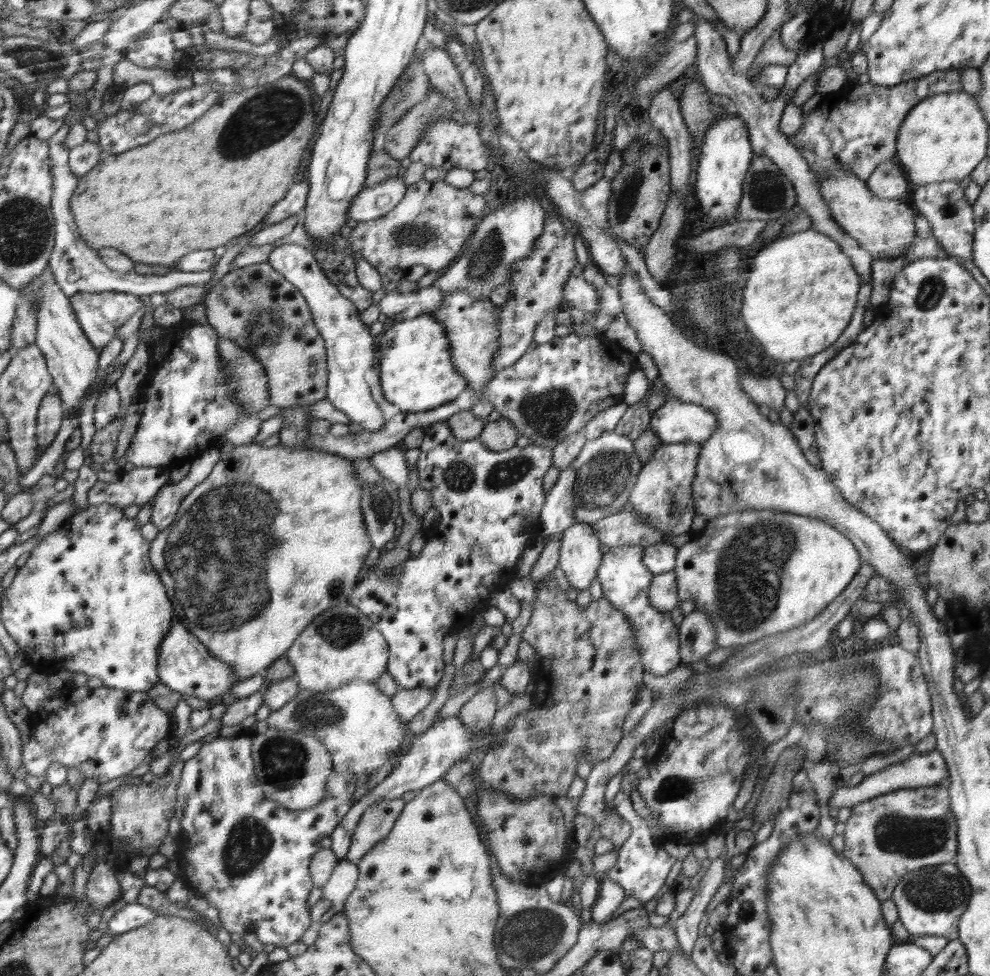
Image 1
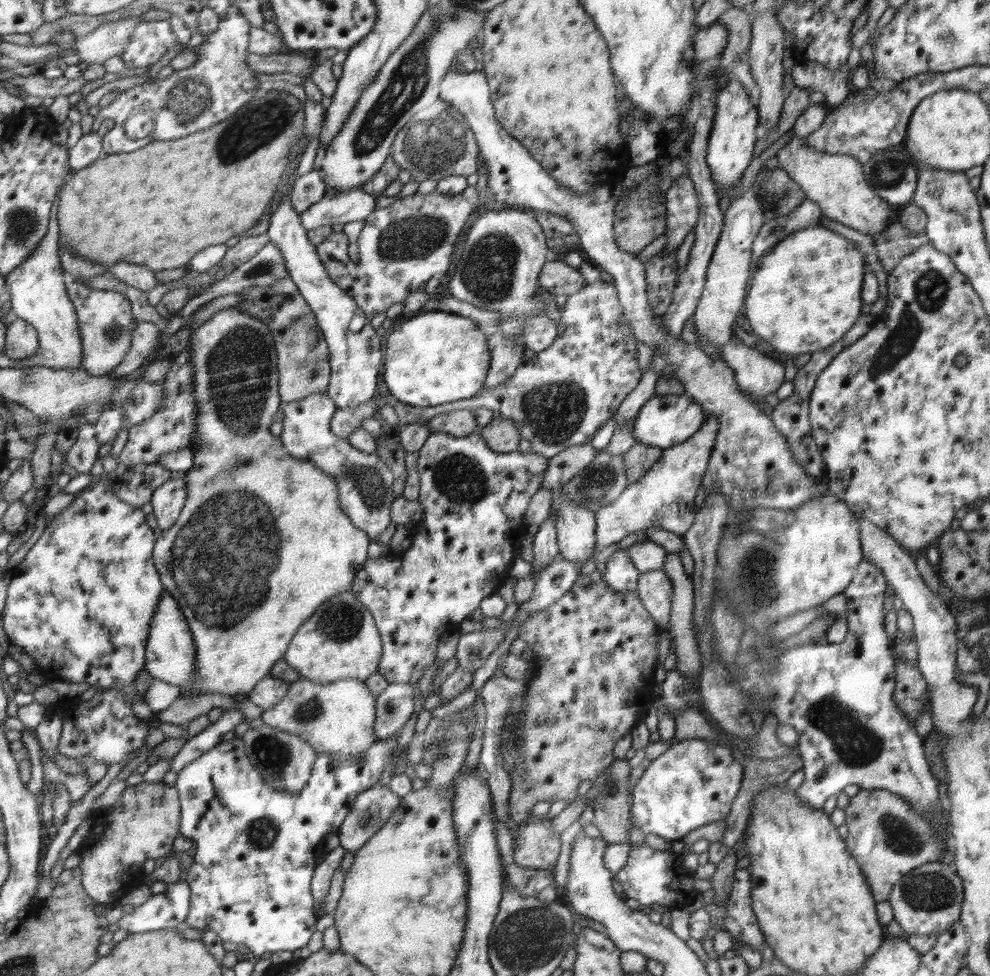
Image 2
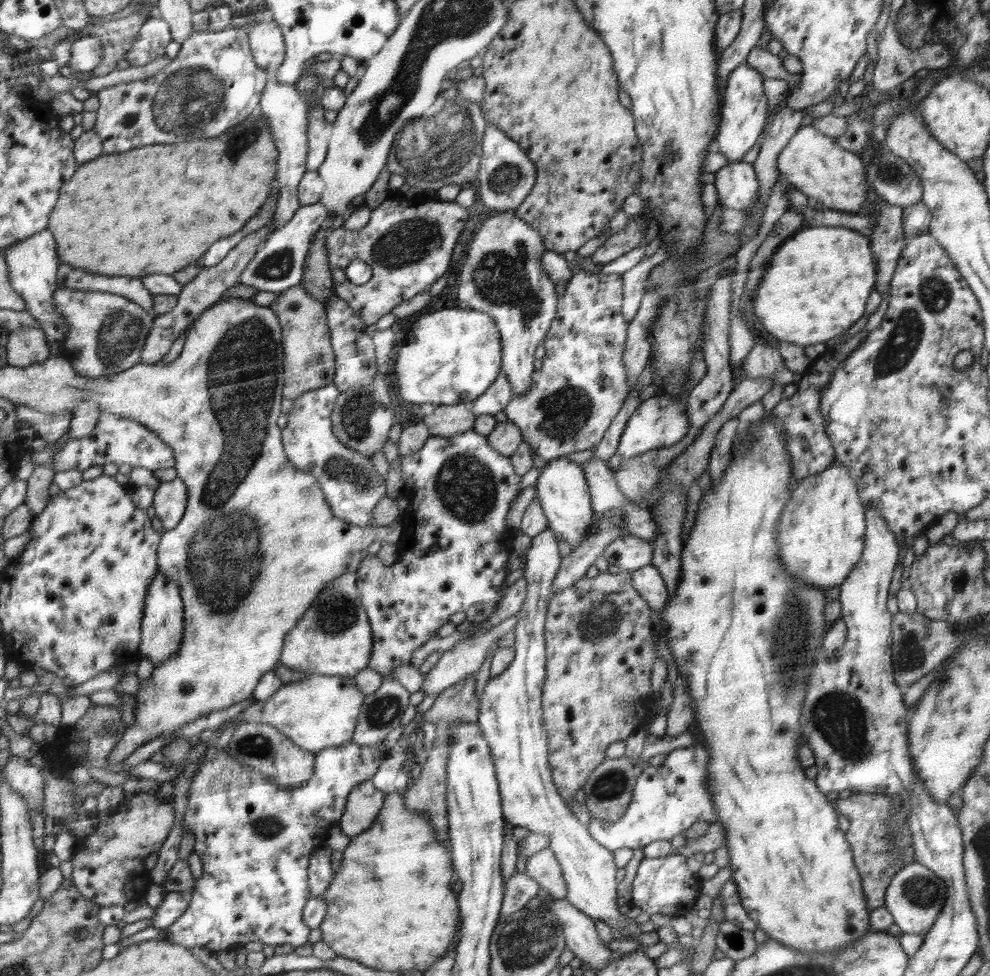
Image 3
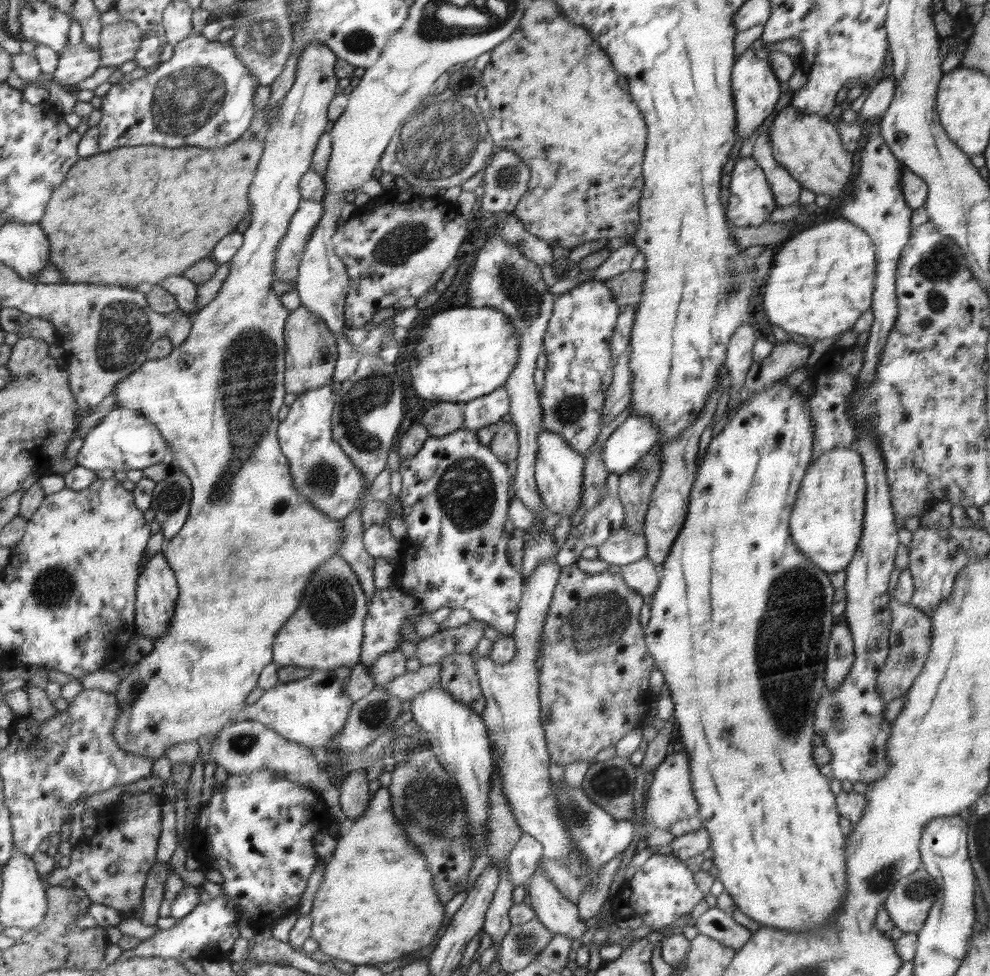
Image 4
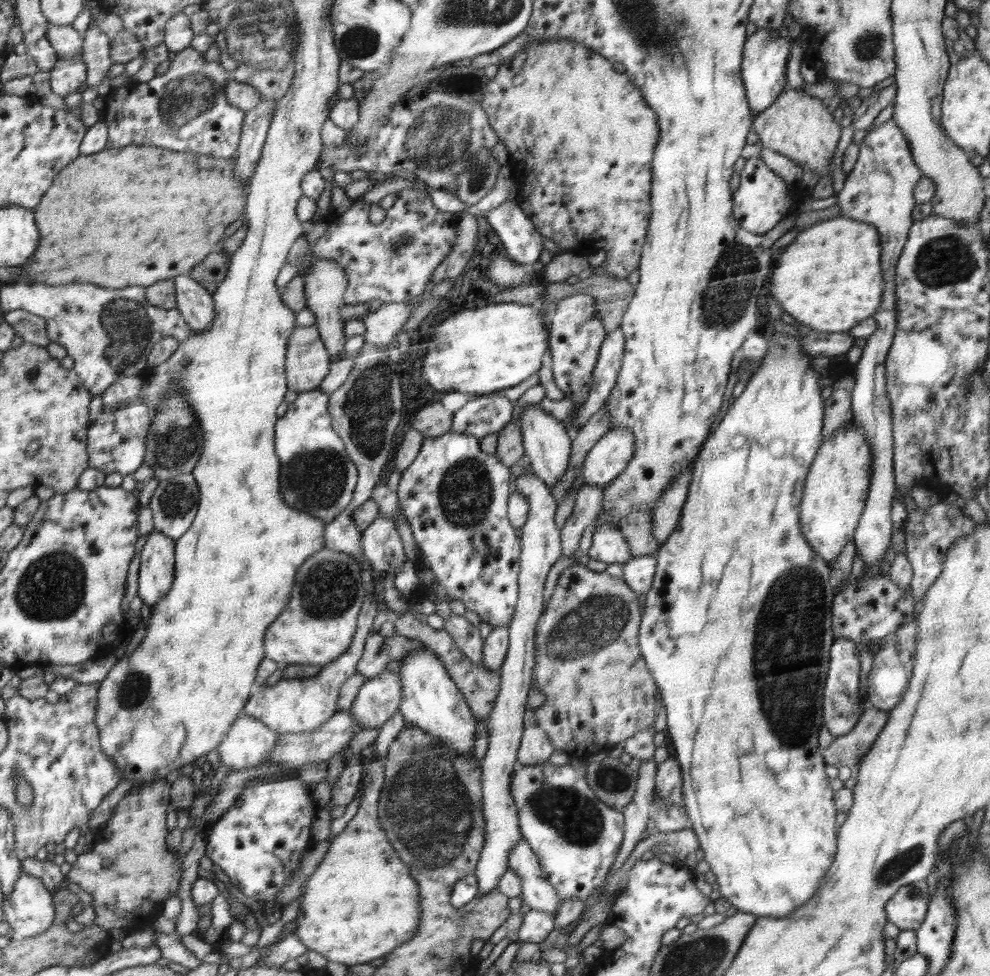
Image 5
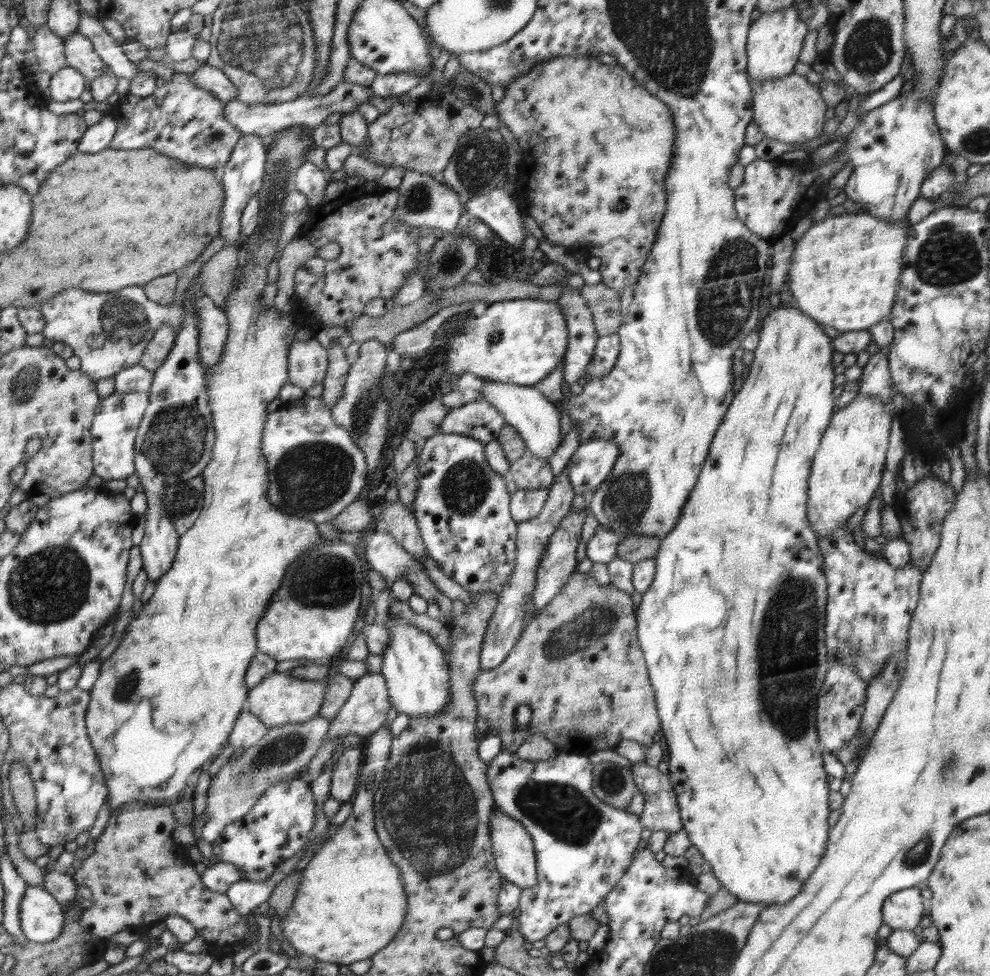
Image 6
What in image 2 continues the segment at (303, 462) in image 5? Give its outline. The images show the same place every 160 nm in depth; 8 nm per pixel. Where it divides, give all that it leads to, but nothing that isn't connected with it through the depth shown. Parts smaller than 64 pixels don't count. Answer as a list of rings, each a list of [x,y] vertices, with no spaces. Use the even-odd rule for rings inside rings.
[[[316,392],[305,399],[282,403],[283,430],[279,438],[290,456],[310,462],[337,480],[342,510],[369,538],[378,538],[390,524],[391,507],[396,498],[392,485],[395,477],[376,453],[354,448],[345,438],[332,431],[332,418],[337,412],[336,402],[328,392]]]

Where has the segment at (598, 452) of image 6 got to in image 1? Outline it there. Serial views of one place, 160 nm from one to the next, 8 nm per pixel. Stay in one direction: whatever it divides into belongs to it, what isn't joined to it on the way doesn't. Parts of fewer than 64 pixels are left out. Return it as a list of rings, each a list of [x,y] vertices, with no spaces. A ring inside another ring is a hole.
[[[668,398],[651,414],[649,428],[663,443],[708,440],[717,429],[718,419],[706,407]]]

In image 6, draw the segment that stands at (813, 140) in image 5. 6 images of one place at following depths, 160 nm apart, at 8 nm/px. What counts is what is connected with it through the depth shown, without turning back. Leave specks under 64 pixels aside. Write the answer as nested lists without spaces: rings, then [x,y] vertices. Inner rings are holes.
[[[794,71],[782,78],[750,81],[753,96],[753,121],[766,137],[786,144],[802,144],[821,136],[826,118],[827,106],[817,85]]]

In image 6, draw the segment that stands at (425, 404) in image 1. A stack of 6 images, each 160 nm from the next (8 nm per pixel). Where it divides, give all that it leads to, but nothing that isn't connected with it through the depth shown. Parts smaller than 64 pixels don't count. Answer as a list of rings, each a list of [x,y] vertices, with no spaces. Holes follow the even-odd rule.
[[[536,298],[512,299],[488,304],[484,314],[475,317],[471,314],[466,324],[458,326],[458,334],[448,342],[444,370],[448,374],[454,375],[470,372],[481,380],[488,378],[522,386],[525,384],[535,385],[538,380],[546,378],[562,360],[565,360],[569,346],[568,328],[569,322],[566,322],[566,316],[557,302]]]

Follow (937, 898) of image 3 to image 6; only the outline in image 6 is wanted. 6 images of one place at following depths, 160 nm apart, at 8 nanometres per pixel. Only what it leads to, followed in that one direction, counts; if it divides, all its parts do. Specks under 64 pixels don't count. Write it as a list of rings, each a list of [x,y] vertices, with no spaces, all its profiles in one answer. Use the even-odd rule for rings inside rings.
[[[910,888],[893,892],[883,904],[883,924],[893,929],[919,930],[920,921],[926,912],[920,888]]]

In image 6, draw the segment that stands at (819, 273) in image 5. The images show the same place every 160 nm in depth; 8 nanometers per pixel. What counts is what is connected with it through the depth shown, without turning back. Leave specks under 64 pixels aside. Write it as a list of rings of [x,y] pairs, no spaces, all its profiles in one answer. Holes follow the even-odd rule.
[[[842,214],[829,216],[810,227],[802,240],[795,244],[791,266],[787,273],[790,294],[796,298],[802,313],[814,318],[818,324],[830,324],[841,331],[859,331],[872,328],[874,324],[887,320],[899,290],[902,270],[902,254],[908,244],[908,222],[892,222],[878,219],[870,214]]]

